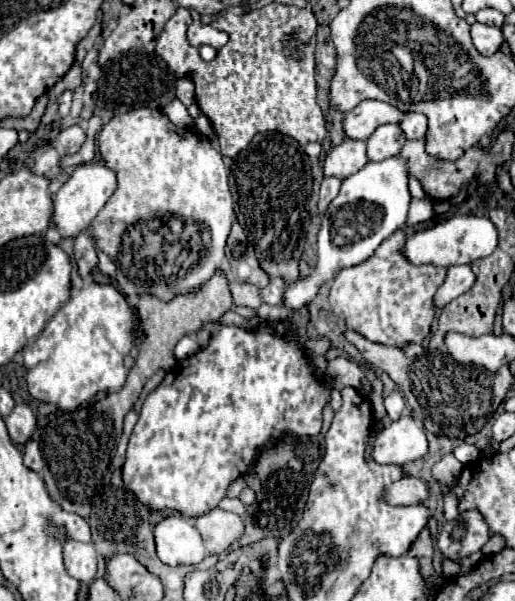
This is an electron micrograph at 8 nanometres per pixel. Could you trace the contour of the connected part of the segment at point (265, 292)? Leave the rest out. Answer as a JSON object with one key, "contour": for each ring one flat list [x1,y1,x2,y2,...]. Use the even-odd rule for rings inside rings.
{"contour":[[271,278,271,282,261,290,263,302,279,304,283,300,283,294,285,294,287,288,289,288,289,284,283,278]]}

